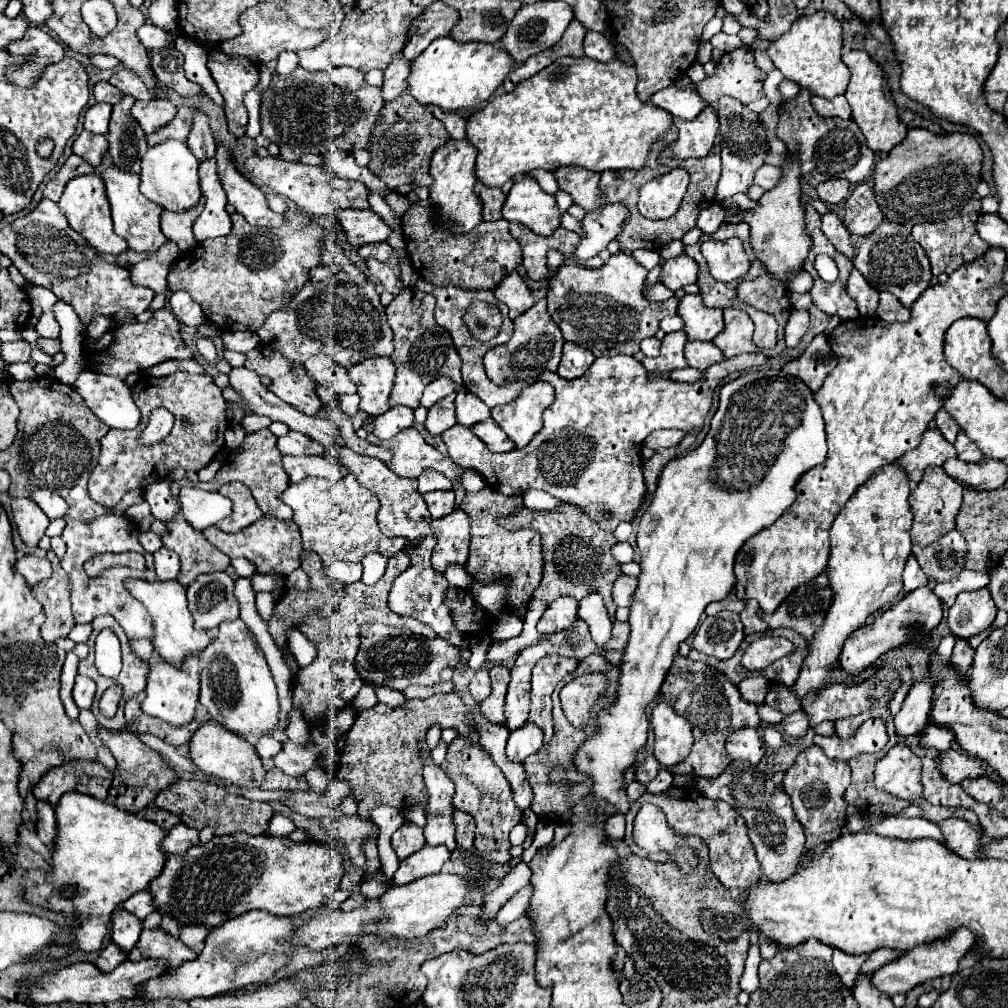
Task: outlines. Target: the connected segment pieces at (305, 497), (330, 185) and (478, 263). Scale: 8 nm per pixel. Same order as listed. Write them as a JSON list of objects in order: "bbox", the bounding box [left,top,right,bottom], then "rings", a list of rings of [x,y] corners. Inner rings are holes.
[{"bbox":[280,474,406,566],"rings":[[[346,474],[340,482],[332,484],[324,478],[306,478],[304,482],[290,484],[280,500],[294,510],[294,522],[302,534],[302,548],[316,552],[324,566],[330,566],[334,560],[362,562],[370,552],[380,552],[384,556],[394,556],[406,544],[404,538],[388,538],[378,528],[378,498],[364,488],[354,474]]]},{"bbox":[246,156,370,216],"rings":[[[250,156],[246,160],[246,170],[258,186],[292,200],[300,210],[306,210],[306,214],[310,214],[310,216],[332,214],[340,208],[360,208],[360,210],[370,208],[368,190],[362,182],[336,178],[336,176],[326,174],[324,170],[320,170],[320,166],[306,166],[306,164],[298,164],[298,162],[286,162],[282,158]]]},{"bbox":[402,204,522,290],"rings":[[[412,204],[402,218],[404,240],[412,268],[420,278],[434,286],[460,286],[464,290],[494,290],[508,274],[522,264],[520,244],[508,232],[508,220],[482,222],[464,236],[454,236],[440,228],[428,206]]]}]

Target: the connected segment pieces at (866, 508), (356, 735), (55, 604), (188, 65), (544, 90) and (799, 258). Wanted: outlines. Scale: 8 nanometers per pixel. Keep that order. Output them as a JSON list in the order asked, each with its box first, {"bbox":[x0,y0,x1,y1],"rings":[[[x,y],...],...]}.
[{"bbox":[764,460,912,714],"rings":[[[894,460],[892,464],[872,474],[836,516],[830,528],[832,554],[828,560],[828,576],[834,590],[832,606],[828,608],[824,626],[816,632],[814,640],[808,642],[808,656],[796,684],[792,688],[772,684],[764,704],[778,708],[784,714],[798,712],[800,698],[806,692],[820,690],[824,686],[826,678],[832,672],[832,664],[838,660],[840,650],[850,634],[860,628],[872,614],[876,614],[884,604],[892,602],[902,590],[902,570],[912,546],[908,482],[908,474],[900,468],[898,460]]]},{"bbox":[320,692,472,818],"rings":[[[454,692],[450,694],[434,694],[430,698],[414,698],[406,700],[404,706],[390,708],[386,704],[376,704],[370,710],[360,710],[356,716],[356,722],[352,724],[350,732],[346,732],[334,748],[326,752],[326,756],[320,758],[320,766],[330,774],[340,774],[340,778],[348,780],[352,784],[352,790],[356,790],[356,802],[358,802],[358,814],[364,818],[364,812],[370,812],[374,806],[388,804],[394,808],[408,808],[412,804],[428,804],[428,794],[424,790],[422,780],[422,766],[418,756],[418,738],[424,738],[430,726],[438,724],[440,728],[458,728],[462,736],[472,734],[472,726],[468,724],[468,708],[462,702],[462,698]]]},{"bbox":[32,550,76,642],"rings":[[[52,550],[48,552],[48,560],[52,564],[52,576],[36,584],[32,590],[46,614],[46,622],[42,624],[42,638],[46,642],[54,642],[56,638],[66,638],[76,622],[70,610],[70,580],[60,568],[60,560]]]},{"bbox":[174,38,224,106],"rings":[[[176,38],[174,40],[174,48],[180,50],[186,58],[184,62],[184,70],[186,70],[186,78],[194,84],[198,84],[212,100],[216,106],[222,106],[224,100],[216,88],[216,82],[210,76],[210,70],[206,68],[206,60],[208,60],[208,52],[204,50],[204,46],[200,46],[198,42],[192,42],[192,38]]]},{"bbox":[466,56,672,188],"rings":[[[582,56],[582,58],[558,58],[552,66],[544,68],[540,74],[516,84],[516,88],[510,94],[496,96],[482,110],[474,112],[468,118],[468,122],[466,122],[466,140],[478,150],[478,156],[476,156],[476,178],[482,180],[482,184],[486,184],[490,188],[500,188],[510,178],[514,178],[516,174],[528,174],[534,168],[544,168],[544,170],[550,170],[550,172],[554,172],[556,168],[562,168],[562,166],[580,166],[580,168],[592,170],[592,172],[624,170],[624,168],[640,170],[640,168],[644,168],[644,162],[646,162],[646,156],[648,156],[648,150],[650,150],[652,142],[656,138],[660,138],[664,132],[668,132],[668,128],[672,124],[672,114],[668,114],[666,110],[660,110],[656,106],[650,106],[648,102],[640,102],[638,96],[636,96],[636,84],[638,84],[636,68],[634,66],[626,66],[618,58],[614,58],[612,62],[596,62],[596,60],[586,58],[586,56]]]},{"bbox":[726,154,812,286],"rings":[[[788,154],[788,164],[782,166],[780,182],[762,194],[756,208],[726,210],[726,222],[746,222],[750,226],[750,246],[756,258],[766,266],[768,274],[784,286],[788,286],[788,278],[792,274],[802,270],[808,250],[812,250],[812,238],[804,228],[804,206],[800,202],[800,194],[800,166],[796,158]]]}]

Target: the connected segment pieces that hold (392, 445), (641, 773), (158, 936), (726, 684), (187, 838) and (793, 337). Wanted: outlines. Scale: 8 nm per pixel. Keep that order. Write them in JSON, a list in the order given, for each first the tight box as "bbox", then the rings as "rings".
[{"bbox":[366,428,466,482],"rings":[[[404,428],[400,434],[396,434],[390,440],[380,440],[374,434],[368,434],[366,440],[370,444],[384,446],[392,452],[392,458],[386,462],[386,466],[398,476],[418,478],[422,470],[434,468],[440,474],[444,474],[448,480],[456,482],[466,472],[466,468],[454,464],[450,456],[444,456],[436,448],[426,444],[420,432],[414,428]]]},{"bbox":[636,742,658,784],"rings":[[[648,742],[648,744],[646,744],[646,758],[644,758],[644,762],[636,768],[636,780],[638,780],[638,782],[642,782],[642,784],[648,784],[648,782],[652,782],[652,780],[654,780],[656,770],[658,770],[658,766],[654,766],[652,744]]]},{"bbox":[128,928,196,968],"rings":[[[154,928],[154,930],[142,930],[138,944],[128,954],[132,962],[138,962],[142,958],[166,958],[176,968],[182,962],[188,962],[196,958],[196,952],[188,946],[184,946],[178,938],[172,938],[168,932]]]},{"bbox":[658,656,762,776],"rings":[[[676,656],[672,670],[668,672],[668,678],[664,680],[664,686],[660,690],[658,700],[664,700],[674,706],[676,714],[682,714],[690,724],[692,732],[696,736],[694,748],[684,764],[676,766],[674,774],[688,774],[688,776],[718,776],[724,772],[724,768],[732,762],[724,742],[730,732],[736,732],[744,726],[762,728],[762,720],[758,716],[758,706],[744,702],[740,698],[738,688],[716,668],[708,666],[706,662],[694,662],[684,656]]]},{"bbox":[162,824,198,856],"rings":[[[176,824],[162,842],[162,850],[164,854],[174,854],[174,856],[182,856],[186,854],[186,850],[190,846],[198,844],[198,830],[192,830],[190,826],[184,824]]]},{"bbox":[784,309,810,347],"rings":[[[793,309],[784,329],[786,346],[795,347],[807,332],[809,326],[810,318],[808,312],[806,310]]]}]

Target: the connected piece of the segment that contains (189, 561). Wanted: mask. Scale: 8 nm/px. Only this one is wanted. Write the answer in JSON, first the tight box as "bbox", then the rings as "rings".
{"bbox":[162,514,230,586],"rings":[[[182,514],[168,524],[168,534],[162,542],[180,556],[180,574],[176,580],[184,586],[190,586],[200,574],[220,572],[230,566],[230,558],[216,550],[202,532],[188,526]]]}

